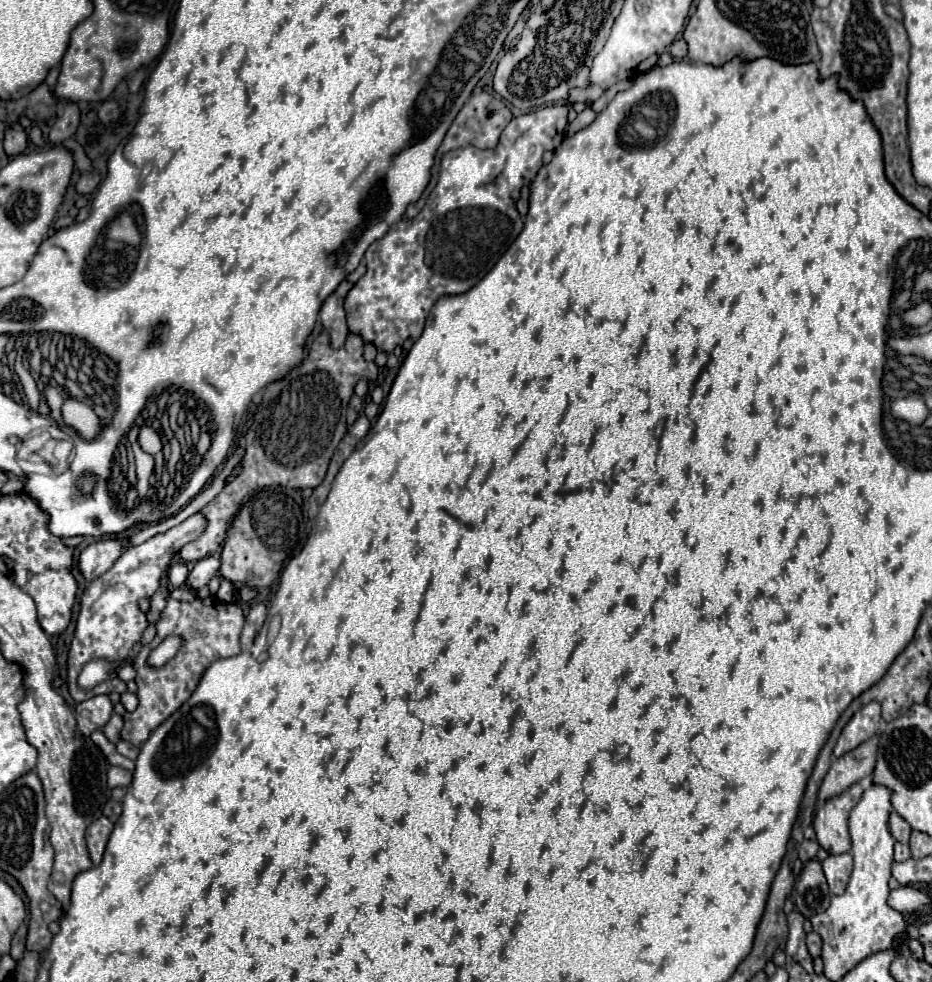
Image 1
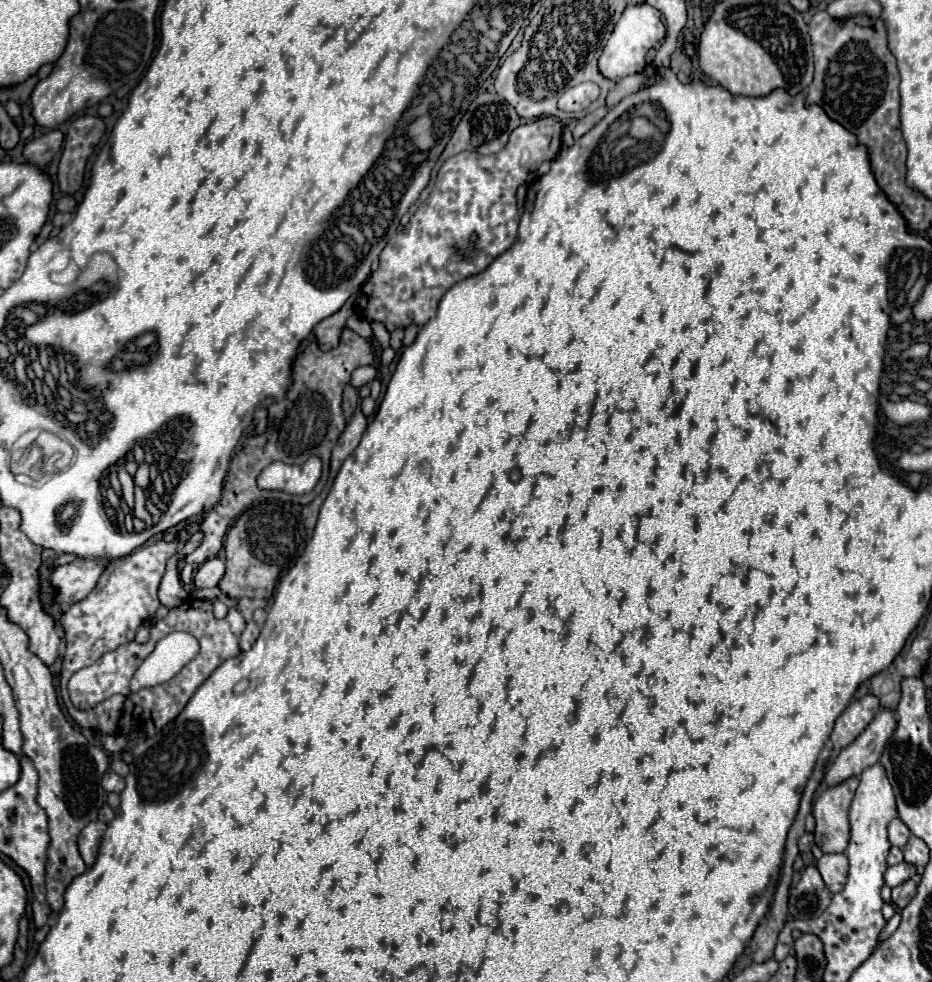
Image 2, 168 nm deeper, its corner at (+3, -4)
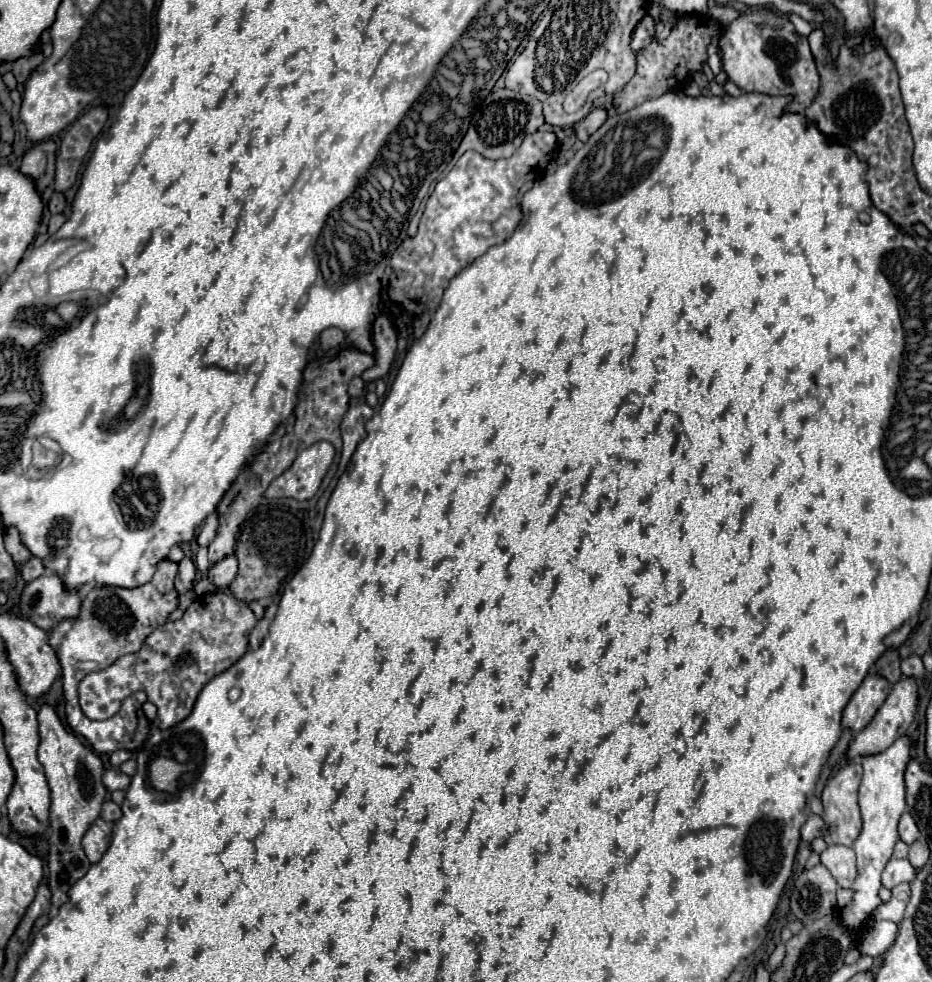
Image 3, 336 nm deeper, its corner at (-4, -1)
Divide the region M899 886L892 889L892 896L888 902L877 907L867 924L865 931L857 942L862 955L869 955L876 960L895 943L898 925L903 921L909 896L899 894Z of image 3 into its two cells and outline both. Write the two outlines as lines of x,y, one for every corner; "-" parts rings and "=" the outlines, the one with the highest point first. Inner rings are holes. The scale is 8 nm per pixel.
899,886
892,889
892,896
888,902
884,902
882,906
877,907
871,916
871,921
889,920
899,925
903,921
905,909
907,909
907,903
909,896
905,894
899,894
=
889,920
871,921
857,942
862,955
869,955
876,960
895,943
898,925

